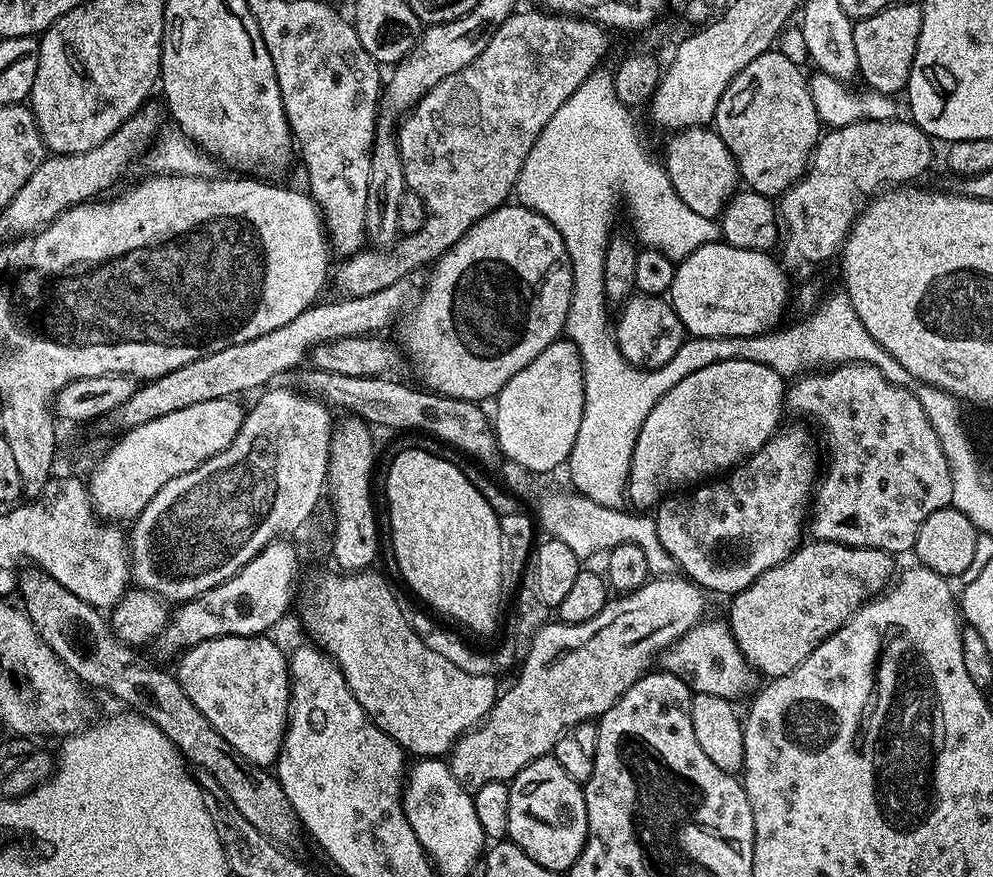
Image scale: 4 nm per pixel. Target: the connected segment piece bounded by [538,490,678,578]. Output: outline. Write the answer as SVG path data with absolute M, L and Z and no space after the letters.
M575 490L567 491L552 492L540 500L538 522L541 529L547 531L545 533L549 537L564 542L582 560L587 560L588 557L600 552L601 554L607 553L614 546L636 544L642 548L643 554L646 555L647 568L651 575L659 578L673 575L677 571L676 560L662 546L661 539L658 538L655 517L641 514L636 510L628 512L629 510L621 508L598 506L598 502L580 495Z

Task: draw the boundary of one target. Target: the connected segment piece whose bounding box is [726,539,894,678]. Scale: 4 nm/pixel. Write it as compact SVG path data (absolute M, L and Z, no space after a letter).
M813 539L811 543L801 543L778 566L766 570L766 574L750 582L746 590L731 597L732 605L728 608L726 623L732 629L742 654L761 677L785 676L790 674L790 670L802 666L802 662L814 654L823 640L830 638L830 634L838 631L869 600L881 595L893 579L893 553L873 548L855 548L829 540Z

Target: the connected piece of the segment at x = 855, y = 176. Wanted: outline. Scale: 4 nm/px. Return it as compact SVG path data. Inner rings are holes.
M863 119L850 125L833 127L821 135L815 150L812 151L812 159L808 161L807 172L794 187L786 189L778 200L778 216L782 221L782 248L784 244L783 259L789 265L800 264L803 260L820 264L831 256L833 259L844 247L844 240L848 237L853 219L865 197L885 186L907 185L915 181L912 180L915 176L922 175L931 166L933 141L917 124L912 123L911 119L903 119Z

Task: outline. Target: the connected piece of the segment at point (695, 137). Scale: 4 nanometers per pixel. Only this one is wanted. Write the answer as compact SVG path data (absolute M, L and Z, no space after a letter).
M711 127L682 128L669 136L672 137L662 155L662 163L668 171L670 182L674 182L674 190L678 190L678 198L682 198L690 210L702 214L702 218L716 220L737 191L736 160Z

